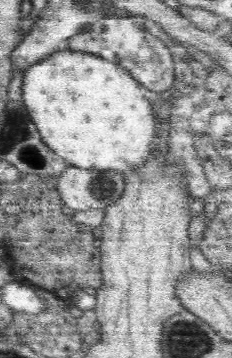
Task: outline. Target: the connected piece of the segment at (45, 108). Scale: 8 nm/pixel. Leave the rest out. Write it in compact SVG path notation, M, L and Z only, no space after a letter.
M60 49L58 52L51 53L30 66L24 72L21 88L23 92L22 104L28 116L32 119L34 126L38 129L42 140L50 147L50 150L54 151L60 158L63 158L68 165L77 165L78 168L88 169L117 169L118 172L126 172L128 168L134 165L143 164L142 160L146 157L146 150L150 148L150 142L154 140L154 111L150 108L150 101L143 86L137 80L134 80L134 77L130 76L125 69L113 64L109 60L104 60L104 58L94 53Z

